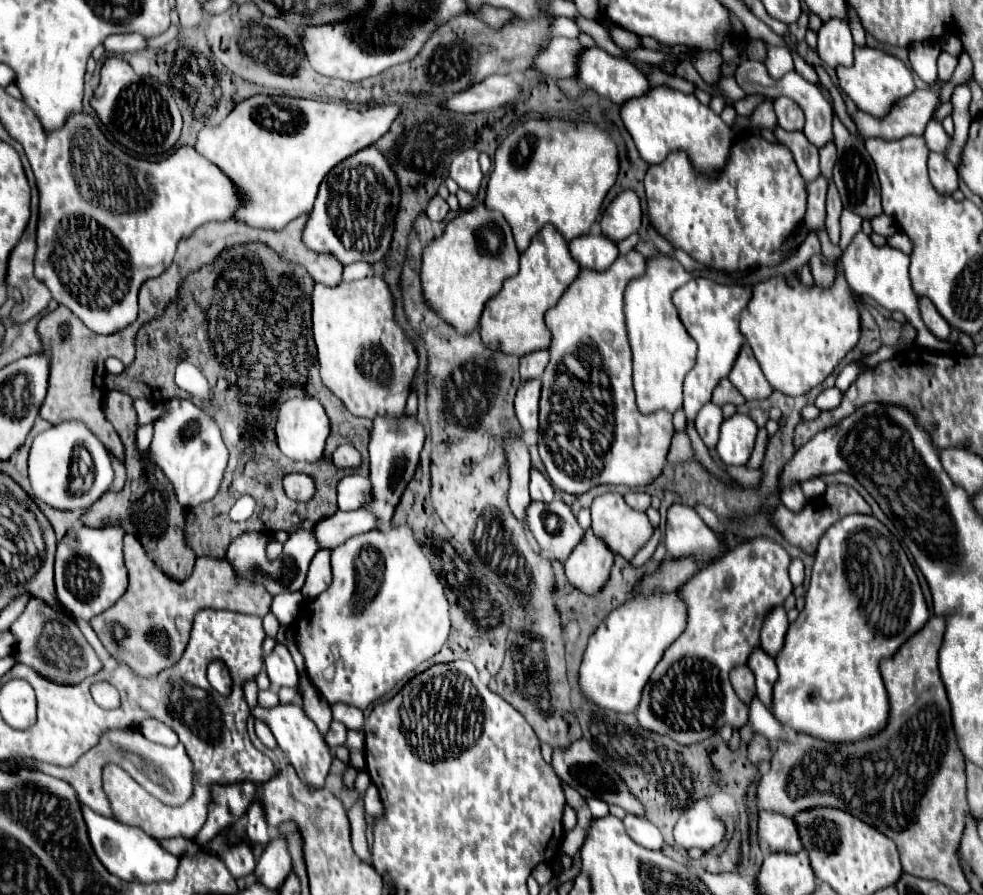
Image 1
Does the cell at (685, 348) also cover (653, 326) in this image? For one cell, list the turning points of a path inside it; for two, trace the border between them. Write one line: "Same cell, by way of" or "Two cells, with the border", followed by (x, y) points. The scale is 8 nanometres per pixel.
Same cell, by way of (669, 338)

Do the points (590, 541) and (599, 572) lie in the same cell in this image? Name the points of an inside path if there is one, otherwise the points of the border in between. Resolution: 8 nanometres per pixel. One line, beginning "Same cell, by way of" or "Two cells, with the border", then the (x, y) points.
Same cell, by way of (592, 557)

